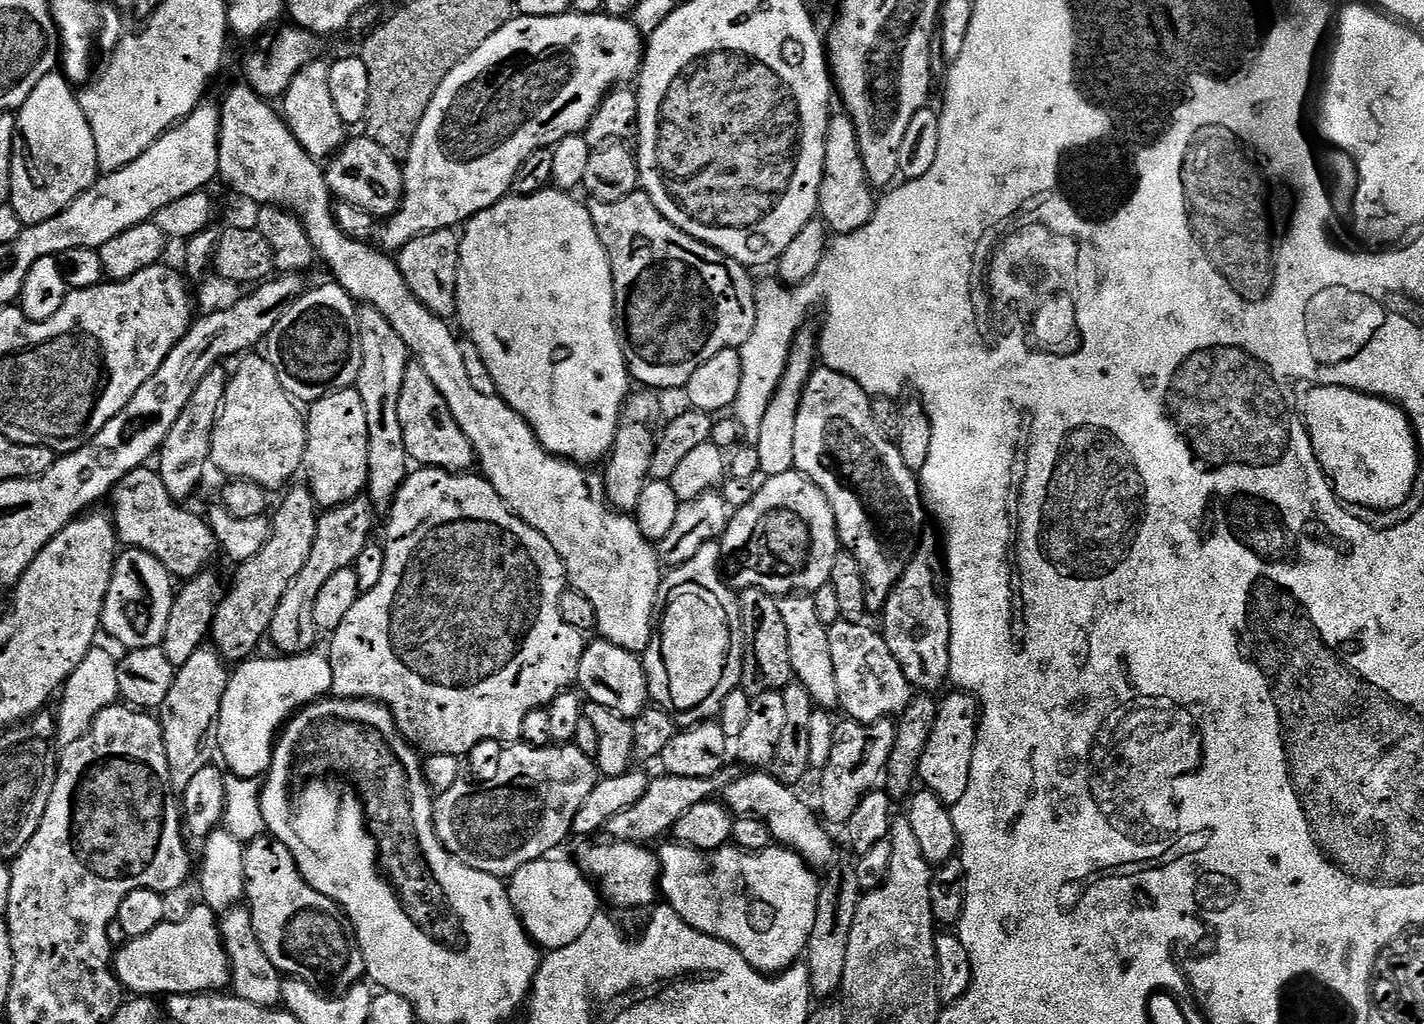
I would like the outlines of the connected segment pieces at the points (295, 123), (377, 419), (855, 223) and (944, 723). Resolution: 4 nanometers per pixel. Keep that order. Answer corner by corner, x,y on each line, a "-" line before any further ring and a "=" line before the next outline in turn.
320,58
313,60
292,79
282,97
282,115
294,138
298,138
298,142
311,156
331,158
346,143
346,125
342,118
338,118
338,110
334,110
334,98
330,98
329,65
322,61
=
364,306
358,312
360,341
362,342
362,370
355,387
362,394
362,406
366,406
368,427
368,486
367,499
373,509
391,509
398,490
410,471
410,457
406,450
406,438
402,438
402,422
398,418
398,398
402,398
402,386
410,363
410,353
398,336
398,330
376,308
=
847,114
829,115
824,139
824,177
820,187
819,215
833,233
857,232
870,222
874,207
874,190
868,183
858,150
858,136
854,122
=
959,690
953,693
939,701
937,721
926,742
918,773
919,783
949,806
962,802
962,794
966,794
966,786
970,786
970,762
974,758
976,730
980,726
976,697

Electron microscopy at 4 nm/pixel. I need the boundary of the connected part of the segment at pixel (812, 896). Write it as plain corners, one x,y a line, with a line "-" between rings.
669,842
658,852
659,891
663,899
664,896
668,899
665,900
667,907
675,910
694,930
734,946
738,954
742,954
742,958
746,958
746,962
757,972
779,974
805,955
810,930
814,930
818,880
812,877
815,876
813,869
803,862
797,862
796,853
783,846
771,846
765,852
756,853
732,847
725,846
708,855
700,853
697,848

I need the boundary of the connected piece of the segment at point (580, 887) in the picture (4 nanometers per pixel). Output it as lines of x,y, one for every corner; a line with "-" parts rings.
545,858
535,860
526,866
522,866
510,878
507,885
508,896
512,899
512,905
520,920
524,924
525,930
533,941
541,949
559,950
570,946
570,942
574,942
582,934
586,934
588,924
598,915
599,904
602,904
601,897
598,895
598,889
575,863
567,864
564,860
552,860
556,858

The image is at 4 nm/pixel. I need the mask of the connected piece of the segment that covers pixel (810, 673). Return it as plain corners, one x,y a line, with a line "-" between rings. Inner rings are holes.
793,594
785,597
780,603
780,610
786,632
788,632
788,644
791,660
792,673
800,685
807,690
812,699
813,705
822,707
824,710
832,710
828,708
836,708
840,702
840,695
838,694
838,678
834,678
834,664
833,659
830,657
830,644
828,636
827,625
821,622
815,608
813,597
805,596
802,594

